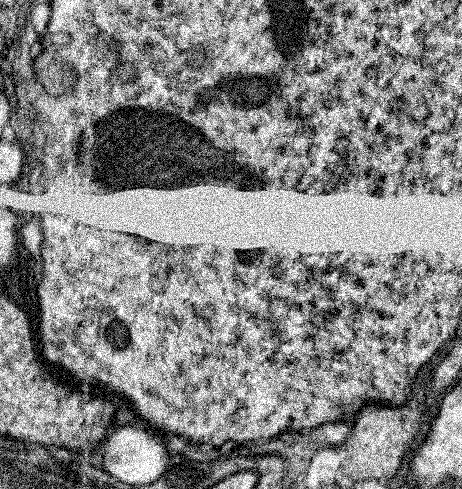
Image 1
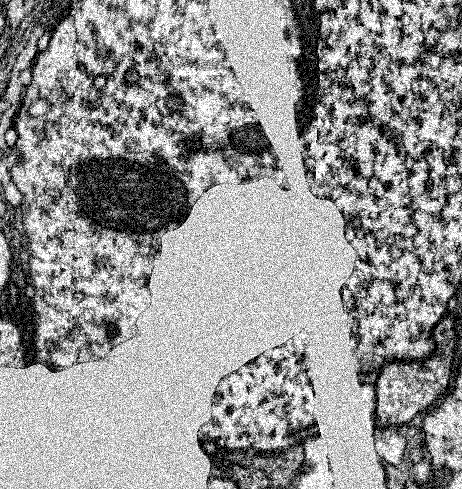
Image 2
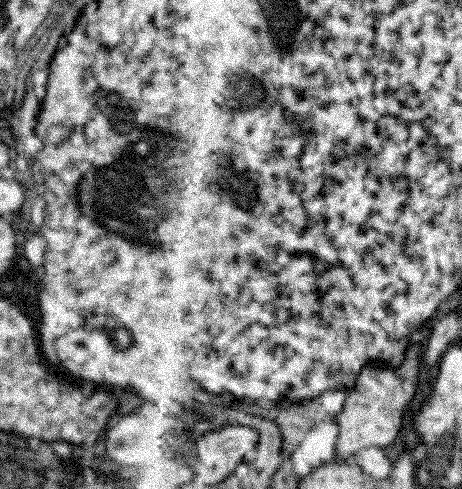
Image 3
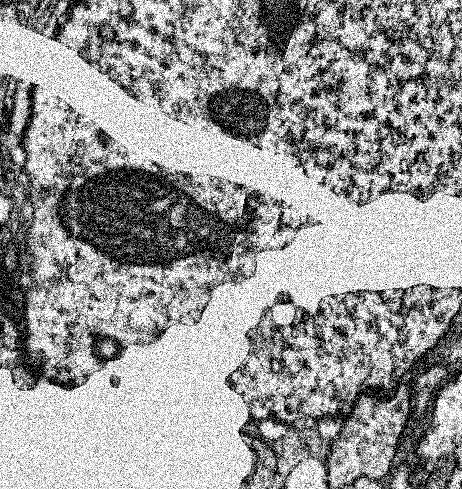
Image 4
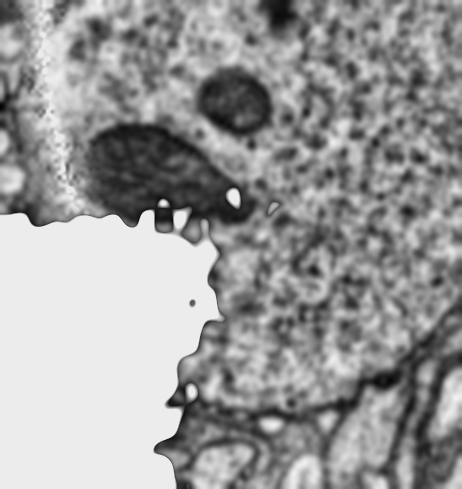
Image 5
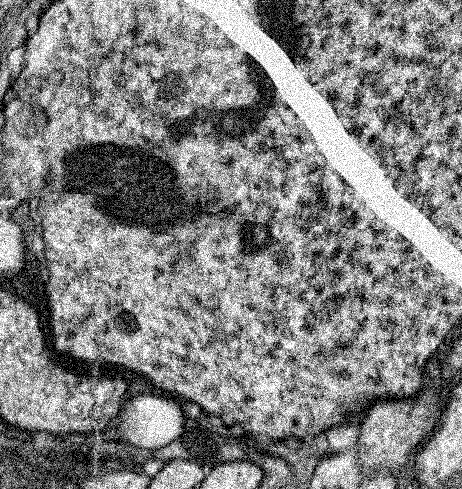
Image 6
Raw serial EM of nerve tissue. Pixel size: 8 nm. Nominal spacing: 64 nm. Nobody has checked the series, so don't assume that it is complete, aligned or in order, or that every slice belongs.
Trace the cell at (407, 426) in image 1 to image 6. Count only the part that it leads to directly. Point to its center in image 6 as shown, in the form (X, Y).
(393, 430)

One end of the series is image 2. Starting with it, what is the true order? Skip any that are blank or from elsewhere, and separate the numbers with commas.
2, 6, 1, 3, 4, 5

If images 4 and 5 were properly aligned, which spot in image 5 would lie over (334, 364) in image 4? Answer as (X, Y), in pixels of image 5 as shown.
(336, 355)

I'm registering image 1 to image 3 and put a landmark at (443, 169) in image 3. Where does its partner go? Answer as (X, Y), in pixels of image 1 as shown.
(446, 166)

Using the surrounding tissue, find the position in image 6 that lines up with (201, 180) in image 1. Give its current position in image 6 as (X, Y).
(203, 222)

